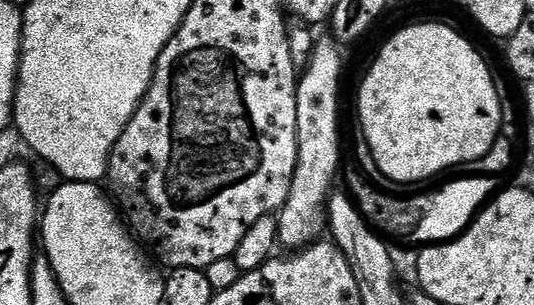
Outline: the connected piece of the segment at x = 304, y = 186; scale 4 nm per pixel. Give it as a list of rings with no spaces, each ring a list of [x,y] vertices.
[[[319,37],[314,44],[314,50],[311,53],[310,63],[306,66],[304,73],[298,80],[298,103],[296,104],[296,124],[298,125],[298,159],[296,160],[296,172],[292,176],[292,192],[288,192],[288,200],[283,204],[282,209],[278,211],[276,217],[278,220],[278,240],[284,247],[287,246],[287,251],[297,252],[305,247],[310,246],[312,243],[319,241],[327,233],[328,219],[326,216],[326,204],[330,200],[330,195],[335,189],[335,180],[340,174],[340,162],[342,161],[342,135],[340,133],[340,121],[338,122],[338,81],[342,78],[342,54],[340,51],[339,43],[333,37],[327,38]]]

